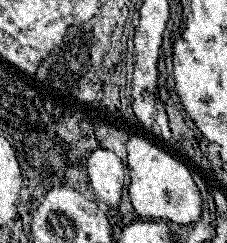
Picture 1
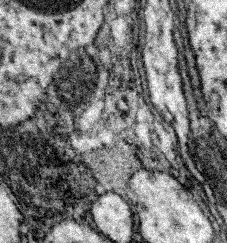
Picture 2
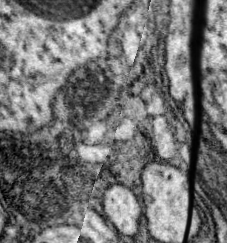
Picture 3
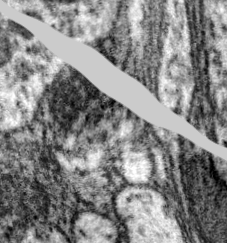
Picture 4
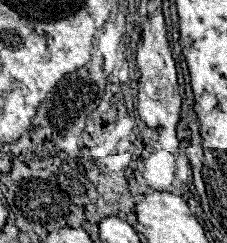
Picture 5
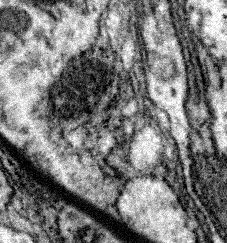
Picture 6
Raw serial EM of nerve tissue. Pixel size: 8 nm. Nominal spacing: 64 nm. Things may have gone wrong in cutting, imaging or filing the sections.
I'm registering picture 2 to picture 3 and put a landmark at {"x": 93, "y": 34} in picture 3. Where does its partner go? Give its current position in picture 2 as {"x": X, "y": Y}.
{"x": 85, "y": 28}

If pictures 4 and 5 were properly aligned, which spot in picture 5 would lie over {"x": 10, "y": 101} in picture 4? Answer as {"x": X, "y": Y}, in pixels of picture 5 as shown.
{"x": 3, "y": 107}

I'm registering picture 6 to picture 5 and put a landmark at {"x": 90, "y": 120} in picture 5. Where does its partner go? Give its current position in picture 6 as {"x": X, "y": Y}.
{"x": 93, "y": 104}

